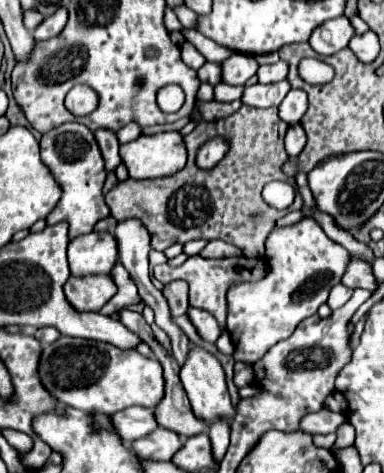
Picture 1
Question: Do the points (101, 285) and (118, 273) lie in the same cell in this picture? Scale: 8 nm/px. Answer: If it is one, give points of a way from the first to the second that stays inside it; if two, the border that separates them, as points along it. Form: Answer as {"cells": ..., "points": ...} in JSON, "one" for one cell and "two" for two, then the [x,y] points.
{"cells":"two","points":[[101,313],[101,309],[116,295],[117,292],[117,286],[116,284],[114,284],[114,281],[112,280],[112,277],[109,274]]}

